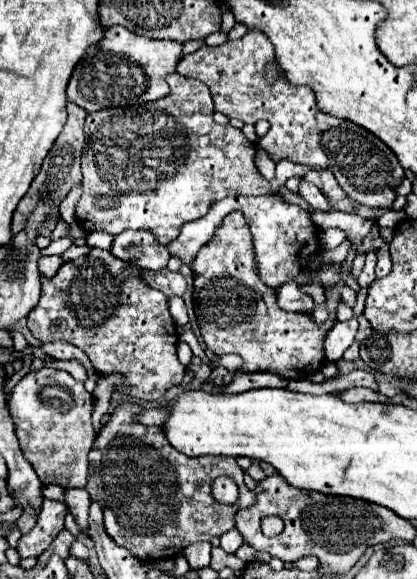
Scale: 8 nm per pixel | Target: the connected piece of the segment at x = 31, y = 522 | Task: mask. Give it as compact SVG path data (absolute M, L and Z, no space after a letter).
M25 510L23 516L17 520L17 526L19 526L21 532L25 534L25 532L29 532L29 530L35 526L35 522L37 522L37 514L33 514L31 510Z

